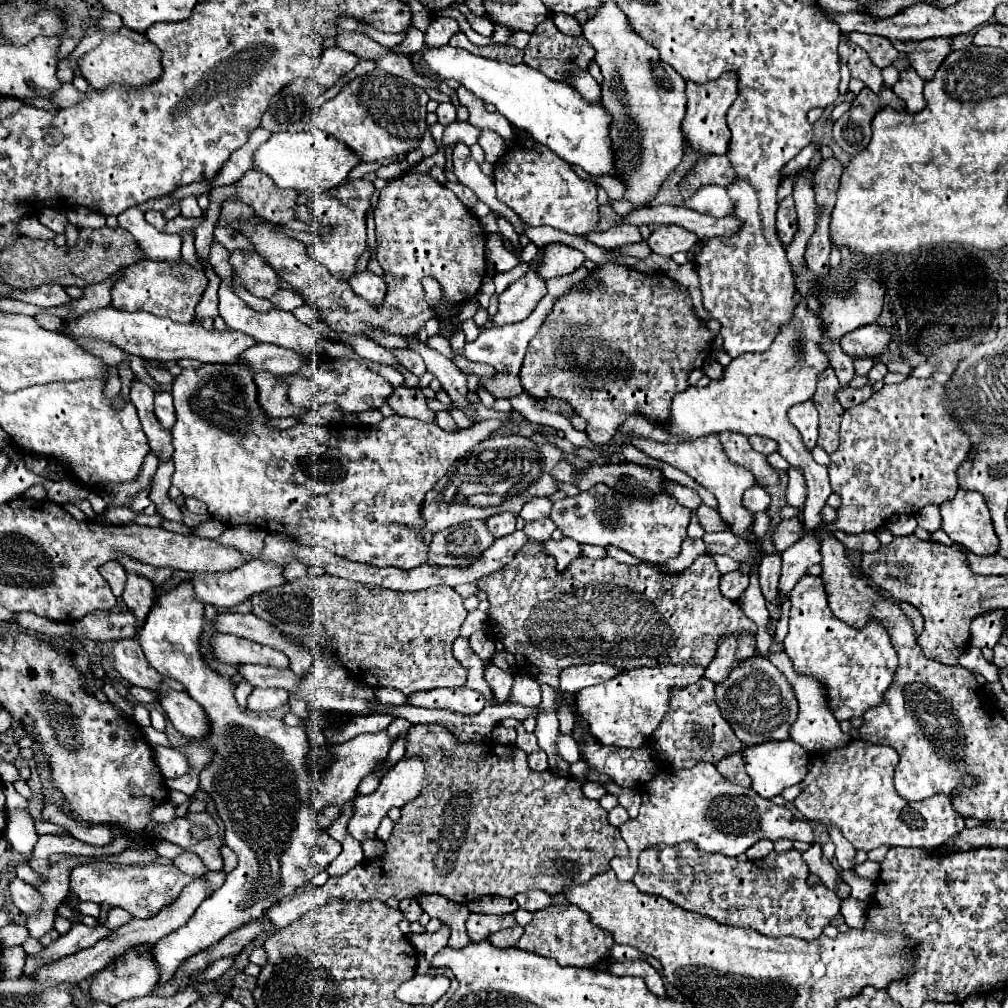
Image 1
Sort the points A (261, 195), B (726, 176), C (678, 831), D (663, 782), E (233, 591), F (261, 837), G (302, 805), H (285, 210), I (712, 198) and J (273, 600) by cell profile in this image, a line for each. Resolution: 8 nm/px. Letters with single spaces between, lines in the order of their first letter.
A H
B
C D
E
F G
I
J

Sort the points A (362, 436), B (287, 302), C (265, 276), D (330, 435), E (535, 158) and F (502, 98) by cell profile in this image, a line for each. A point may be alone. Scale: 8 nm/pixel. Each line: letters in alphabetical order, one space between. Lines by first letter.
A D
B
C
E
F

